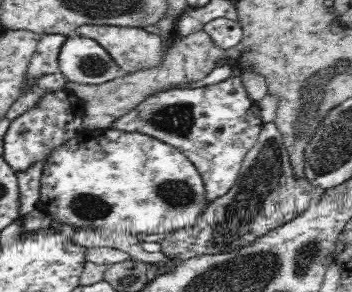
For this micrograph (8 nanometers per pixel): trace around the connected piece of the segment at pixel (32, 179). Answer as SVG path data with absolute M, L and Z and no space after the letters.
M37 161L31 163L25 171L16 172L20 189L20 217L23 218L31 211L38 209L39 197L41 197L41 175L44 164Z

